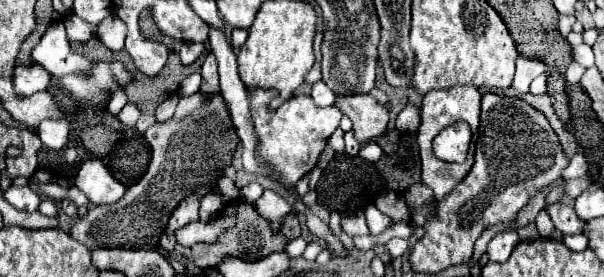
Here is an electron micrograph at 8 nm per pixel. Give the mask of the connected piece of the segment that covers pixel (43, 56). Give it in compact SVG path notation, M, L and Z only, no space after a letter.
M55 20L45 30L41 42L31 50L31 62L47 70L51 76L89 70L89 60L71 50L61 20Z

